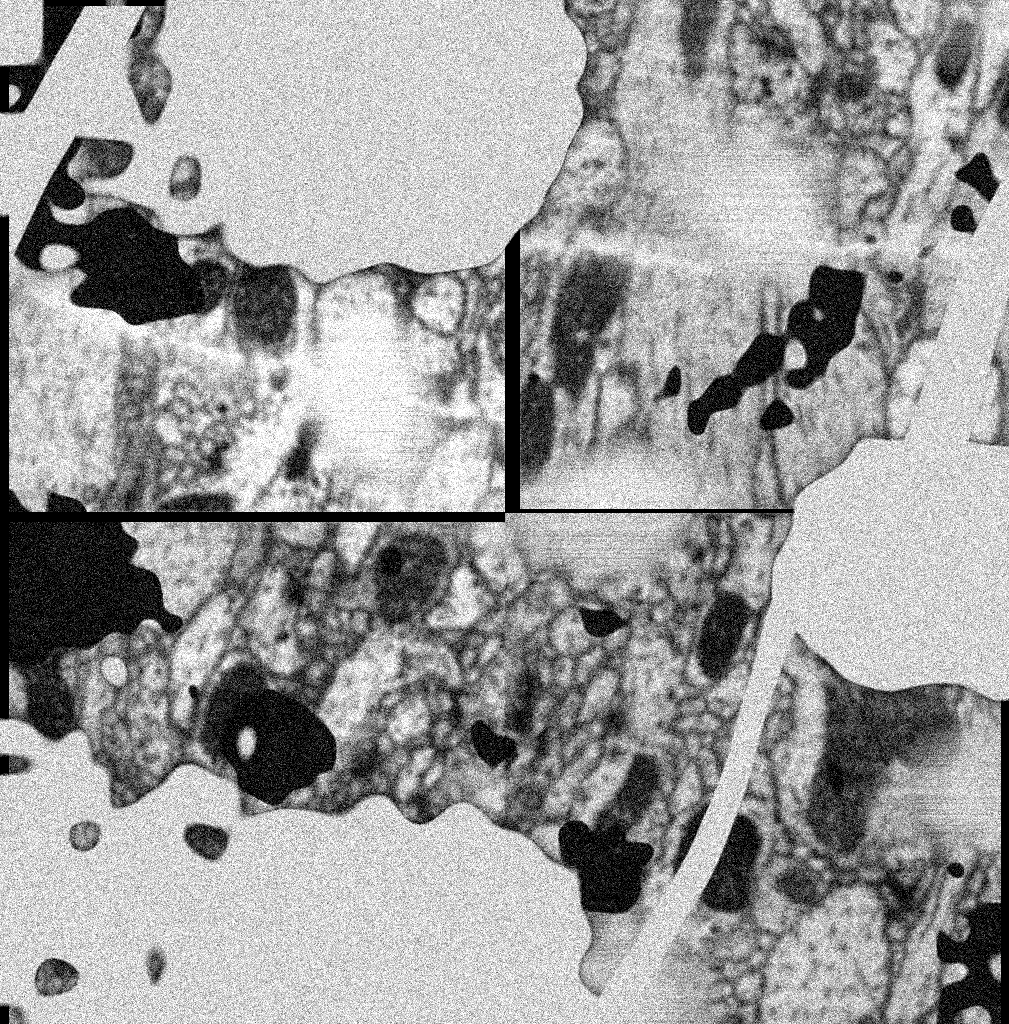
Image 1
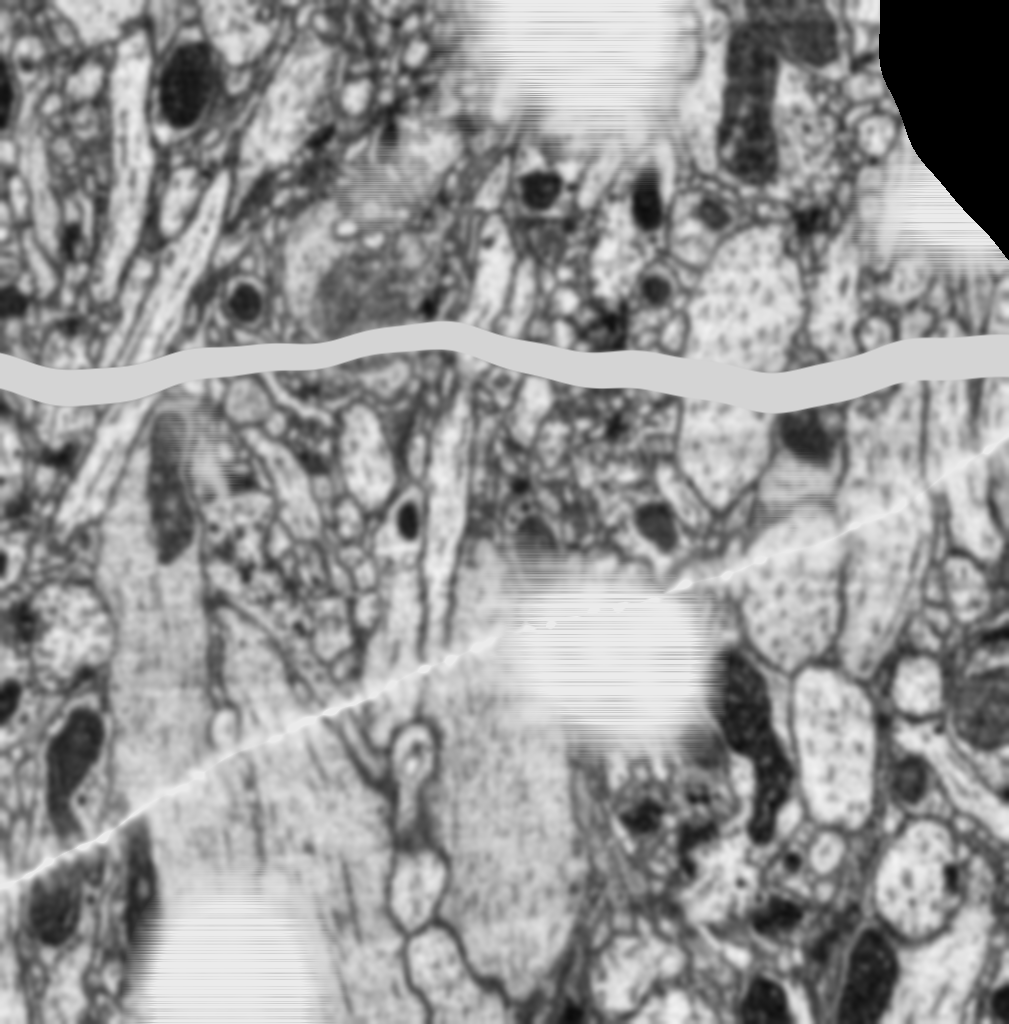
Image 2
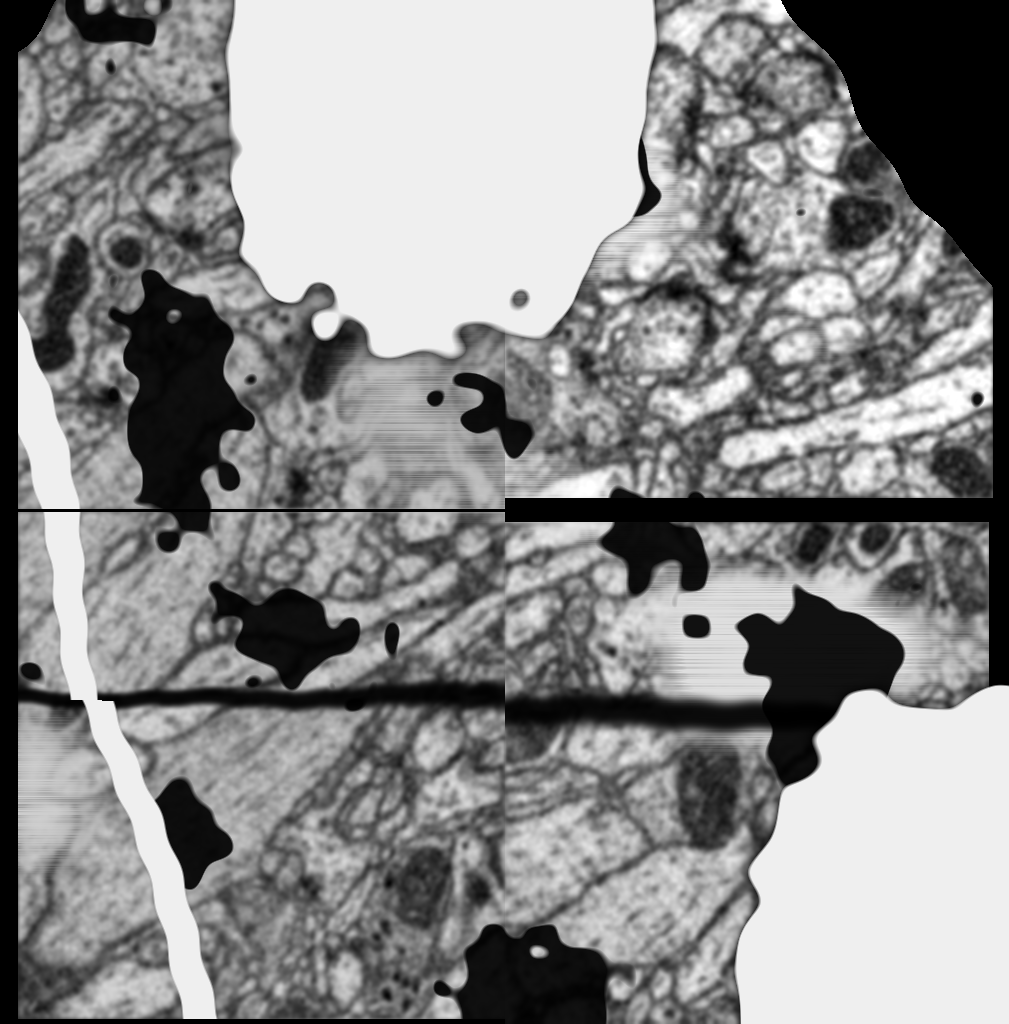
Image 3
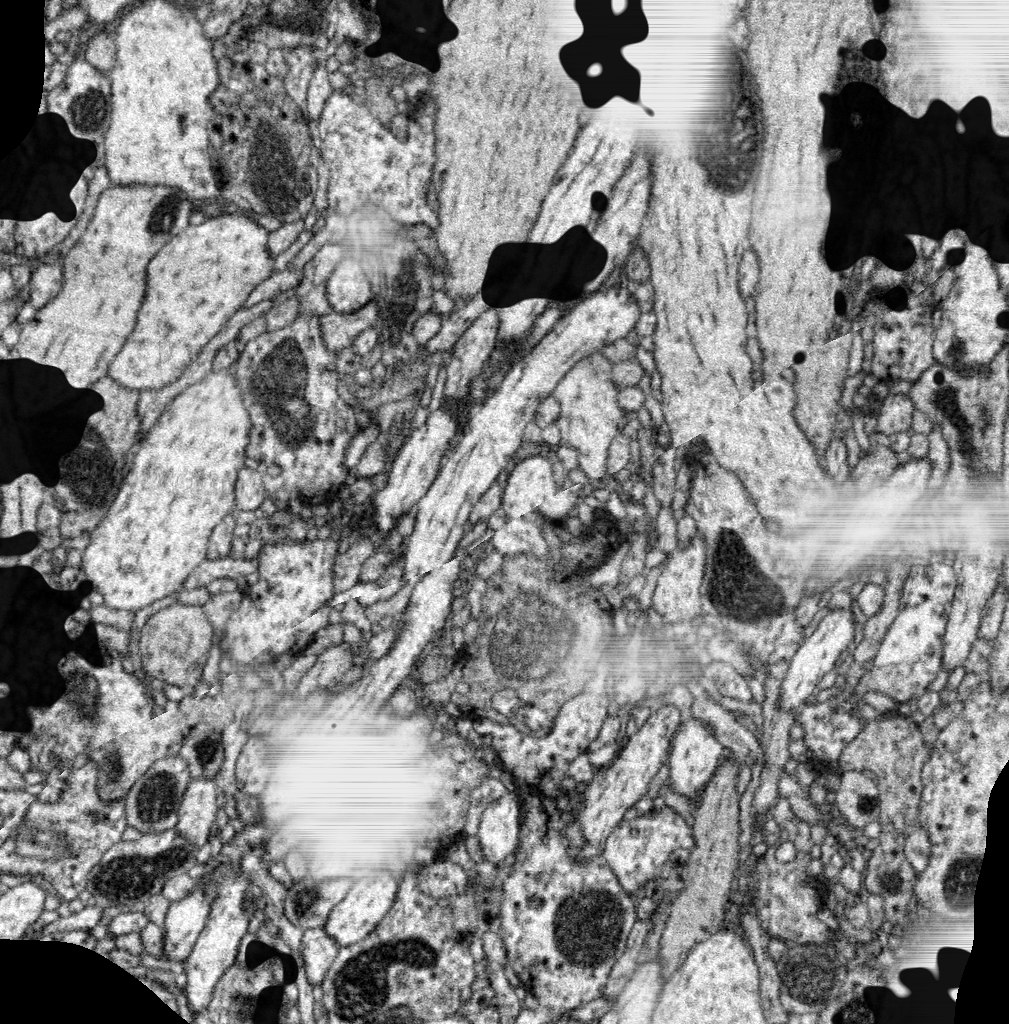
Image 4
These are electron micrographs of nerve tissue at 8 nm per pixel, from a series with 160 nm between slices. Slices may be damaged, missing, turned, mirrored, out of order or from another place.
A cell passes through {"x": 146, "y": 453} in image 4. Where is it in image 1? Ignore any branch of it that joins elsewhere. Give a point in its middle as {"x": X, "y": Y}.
{"x": 830, "y": 974}

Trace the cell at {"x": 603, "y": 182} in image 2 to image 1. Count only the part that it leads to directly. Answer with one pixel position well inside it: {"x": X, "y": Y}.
{"x": 689, "y": 789}

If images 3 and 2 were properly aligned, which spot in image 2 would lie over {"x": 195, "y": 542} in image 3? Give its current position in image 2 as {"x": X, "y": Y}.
{"x": 251, "y": 696}

